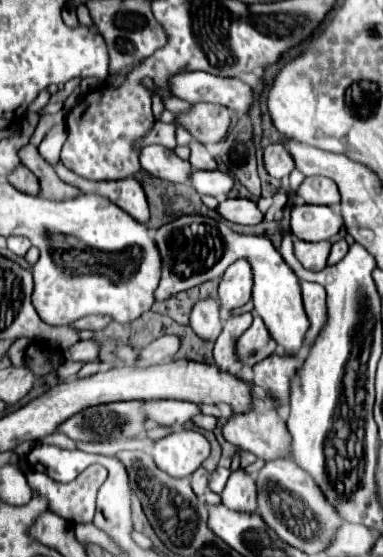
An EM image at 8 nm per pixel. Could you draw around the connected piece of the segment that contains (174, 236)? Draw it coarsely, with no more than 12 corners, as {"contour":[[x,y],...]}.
{"contour":[[200,214],[156,230],[162,302],[254,272],[254,310],[278,348],[300,352],[310,322],[298,276],[266,236]]}

